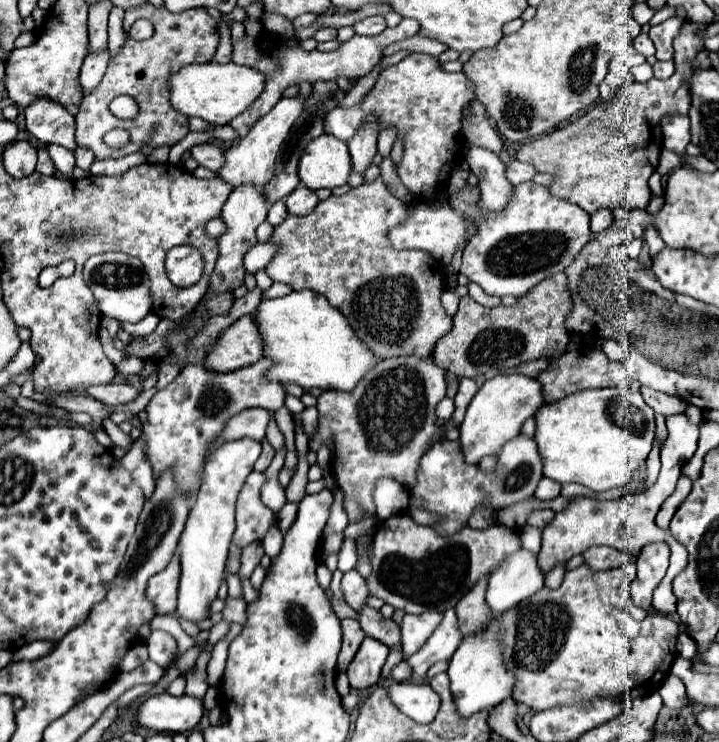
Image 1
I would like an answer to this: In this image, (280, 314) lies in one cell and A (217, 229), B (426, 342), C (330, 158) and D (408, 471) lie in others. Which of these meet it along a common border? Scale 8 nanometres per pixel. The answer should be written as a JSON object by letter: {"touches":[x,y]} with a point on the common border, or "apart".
{"A":"apart","B":{"touches":[344,315]},"C":"apart","D":{"touches":[356,384]}}

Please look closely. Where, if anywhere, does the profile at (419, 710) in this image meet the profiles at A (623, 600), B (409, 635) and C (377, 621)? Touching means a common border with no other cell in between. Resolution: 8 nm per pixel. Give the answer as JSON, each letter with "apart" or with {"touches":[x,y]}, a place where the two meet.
{"A":"apart","B":"apart","C":"apart"}

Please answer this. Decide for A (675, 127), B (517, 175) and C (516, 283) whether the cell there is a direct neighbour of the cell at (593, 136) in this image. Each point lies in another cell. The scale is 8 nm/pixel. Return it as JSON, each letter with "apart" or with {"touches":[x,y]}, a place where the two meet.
{"A":{"touches":[660,123]},"B":{"touches":[528,163]},"C":{"touches":[568,201]}}

